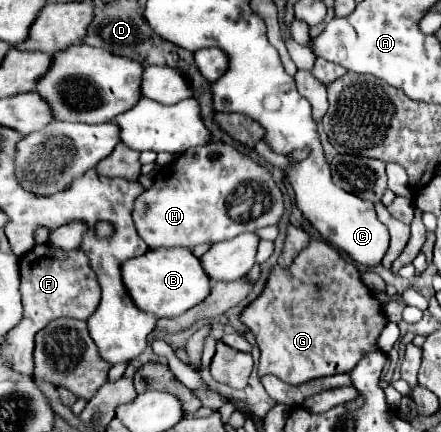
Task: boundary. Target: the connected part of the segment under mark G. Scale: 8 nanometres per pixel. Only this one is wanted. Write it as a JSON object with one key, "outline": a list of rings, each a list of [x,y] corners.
{"outline":[[[312,236],[310,244],[302,250],[302,254],[298,254],[298,258],[294,258],[292,266],[274,266],[270,270],[262,294],[240,312],[240,322],[254,332],[262,350],[258,364],[260,376],[274,374],[288,384],[304,384],[322,376],[348,374],[354,370],[358,360],[362,360],[362,354],[380,350],[378,336],[388,324],[388,318],[378,298],[374,298],[372,290],[364,284],[356,264],[342,258],[326,242]]]}

